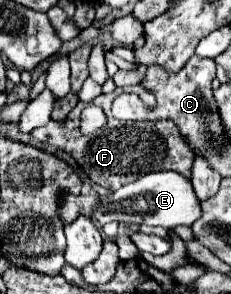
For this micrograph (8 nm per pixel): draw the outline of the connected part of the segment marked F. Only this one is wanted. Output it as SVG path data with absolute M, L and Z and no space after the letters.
M99 95L91 103L101 107L107 115L107 125L91 135L83 135L79 131L79 109L85 109L87 103L79 101L65 121L51 121L45 127L33 129L31 137L35 137L41 143L53 145L69 155L79 163L81 171L99 187L105 187L109 191L117 191L119 187L127 185L129 181L135 181L137 177L151 173L151 171L165 171L173 169L181 175L189 177L189 167L193 165L193 155L189 149L189 143L181 135L179 127L167 119L167 121L133 121L133 123L121 123L111 115L111 101L113 95Z

